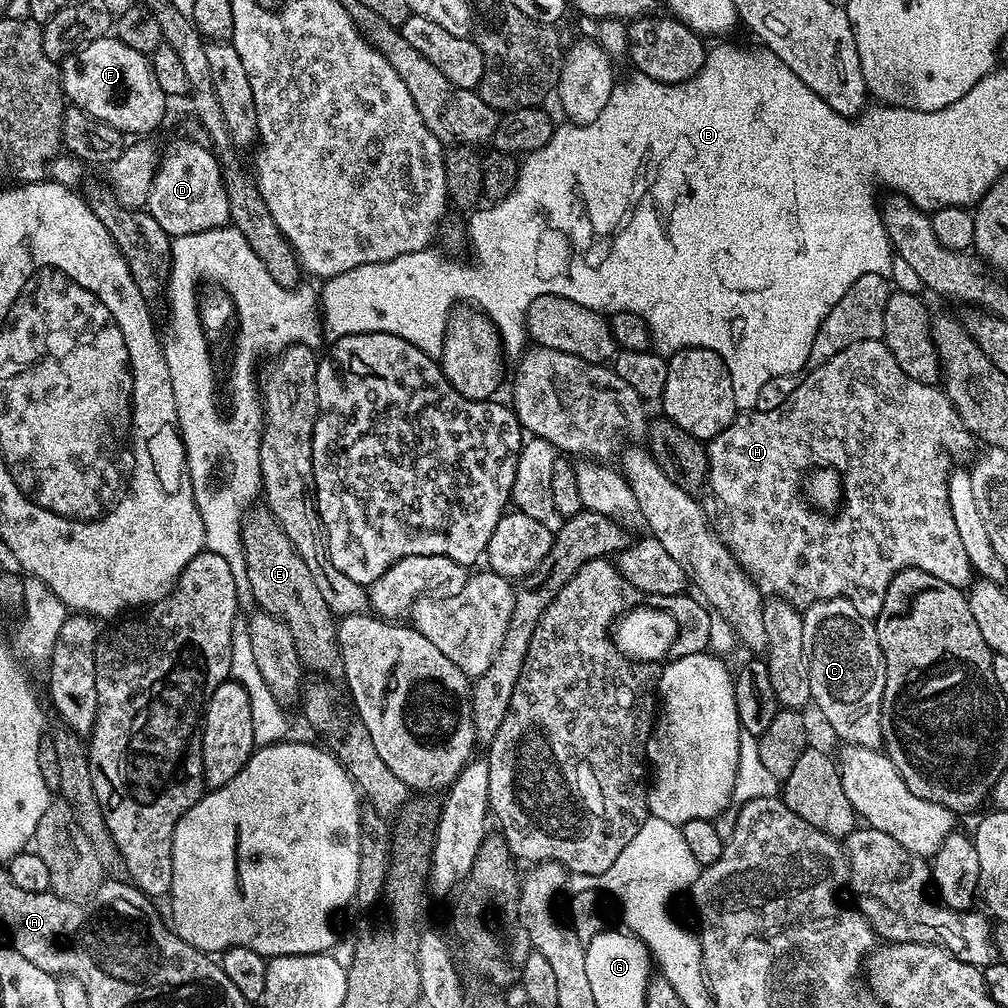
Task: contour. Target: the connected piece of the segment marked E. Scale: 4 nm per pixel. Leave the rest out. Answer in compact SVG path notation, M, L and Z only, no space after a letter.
M264 506L253 507L240 525L240 537L253 601L263 611L290 626L294 646L305 669L337 671L340 668L340 651L336 641L337 617L330 610L326 598L322 598L318 585L314 583L314 574L310 574L306 562L302 562L302 554L294 550L294 542L286 538L286 530L282 530L275 514Z

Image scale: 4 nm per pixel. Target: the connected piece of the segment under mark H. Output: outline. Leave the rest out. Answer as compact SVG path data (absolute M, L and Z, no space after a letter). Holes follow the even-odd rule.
M883 339L878 340L863 340L862 342L854 342L854 346L846 346L846 350L842 350L838 354L834 354L834 358L830 358L824 364L817 364L803 377L804 381L797 383L792 391L787 393L782 402L782 406L778 406L774 410L766 410L765 412L758 412L755 410L744 410L737 415L735 420L730 422L730 426L726 426L726 430L722 430L722 434L718 434L712 440L707 441L708 453L708 472L706 479L706 488L712 491L712 500L705 499L703 501L704 511L708 515L708 522L718 534L718 538L730 550L730 554L734 554L734 558L742 566L742 570L746 570L746 574L755 582L756 587L760 589L761 593L767 594L772 598L779 598L790 602L795 608L801 610L808 608L816 600L829 600L830 598L838 598L839 596L850 601L854 606L854 610L858 610L858 614L862 614L866 619L875 621L876 615L882 610L882 602L886 598L886 590L890 586L890 582L902 570L907 568L920 568L924 572L934 574L934 578L942 578L942 582L950 582L950 586L964 590L971 585L974 579L972 571L972 563L966 558L966 549L962 547L962 538L958 538L958 530L954 526L954 518L950 514L950 504L948 502L948 478L950 475L950 467L948 468L948 456L960 456L963 452L968 452L974 445L974 437L968 431L967 426L962 422L962 418L958 414L956 407L950 402L948 393L944 391L943 387L936 384L923 384L914 378L910 378L900 366L898 362L894 362L894 356L890 354L890 350L885 346ZM819 467L834 468L839 473L840 482L842 485L842 503L839 505L838 511L835 514L821 514L803 495L800 496L796 491L801 491L802 481L805 479L806 473L809 470L815 470Z

